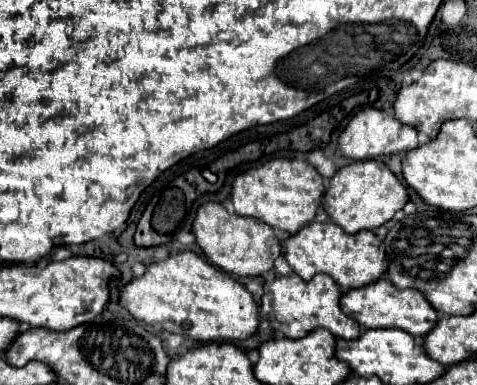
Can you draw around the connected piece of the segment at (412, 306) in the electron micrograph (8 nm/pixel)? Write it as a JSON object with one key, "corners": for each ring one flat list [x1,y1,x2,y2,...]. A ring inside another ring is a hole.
{"corners":[[379,278,377,282,371,282,361,288,351,288,349,292,341,294,341,310,359,322,361,328,399,328,409,332,411,336,421,336,435,326,437,312,433,306,423,298,419,290,405,290,399,292,389,280]]}

